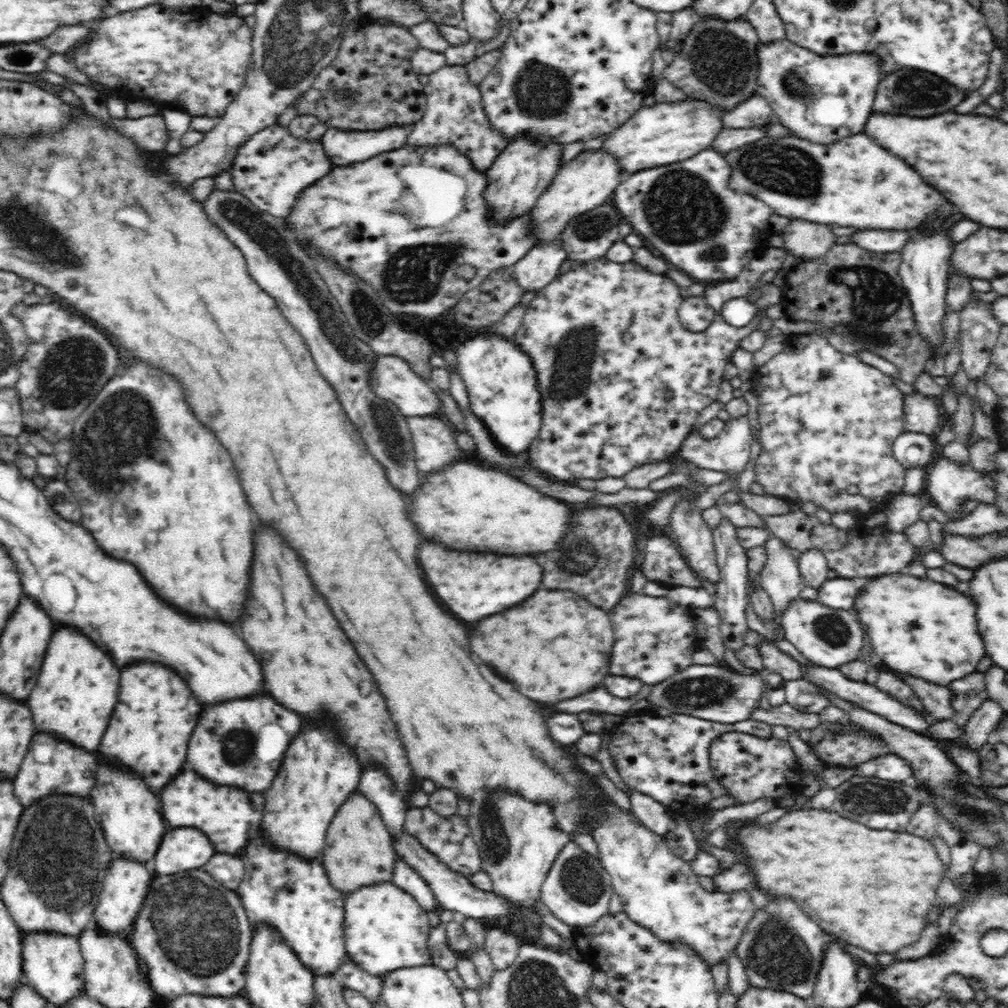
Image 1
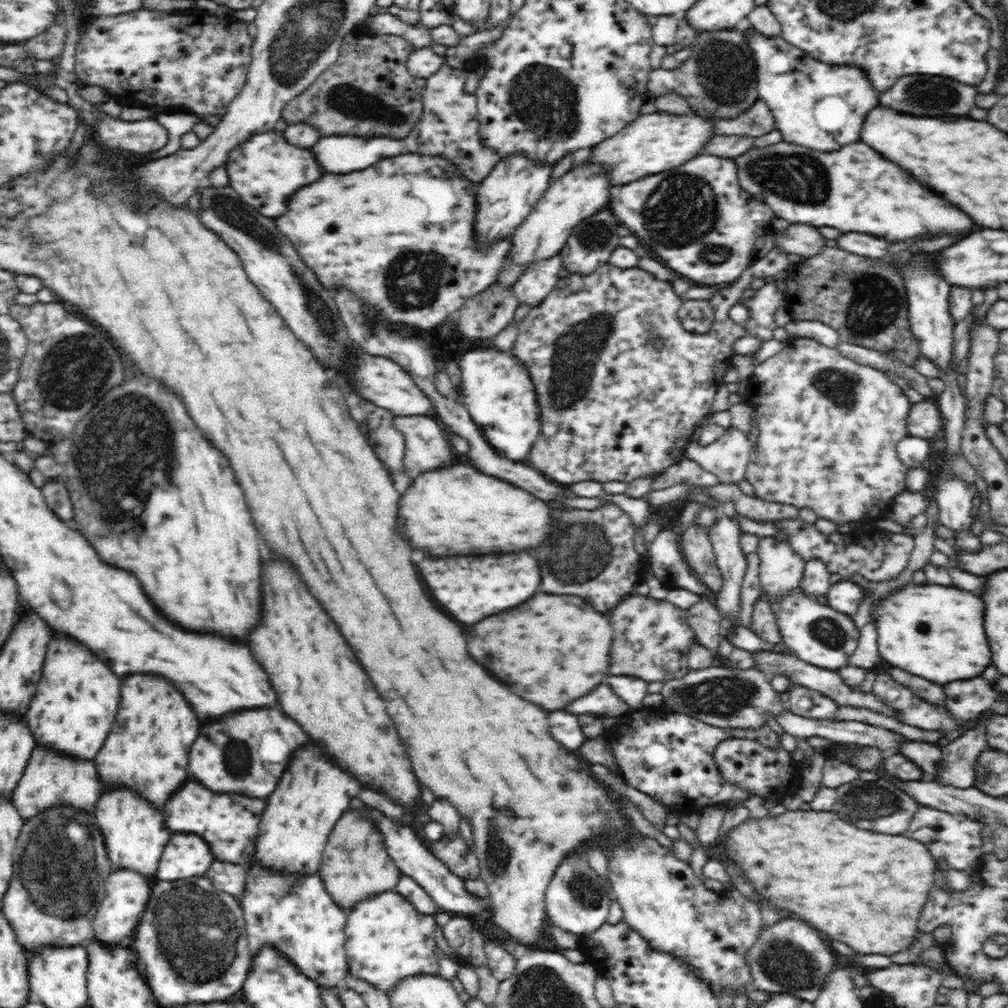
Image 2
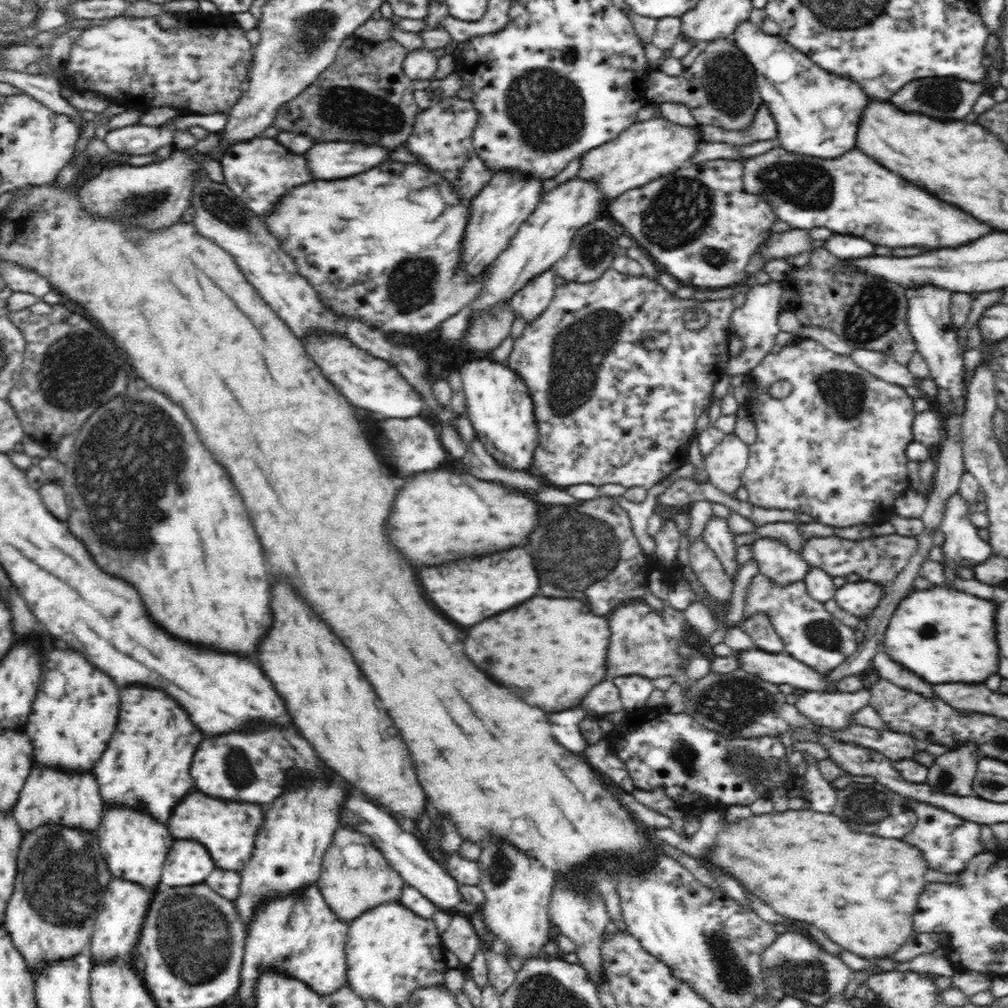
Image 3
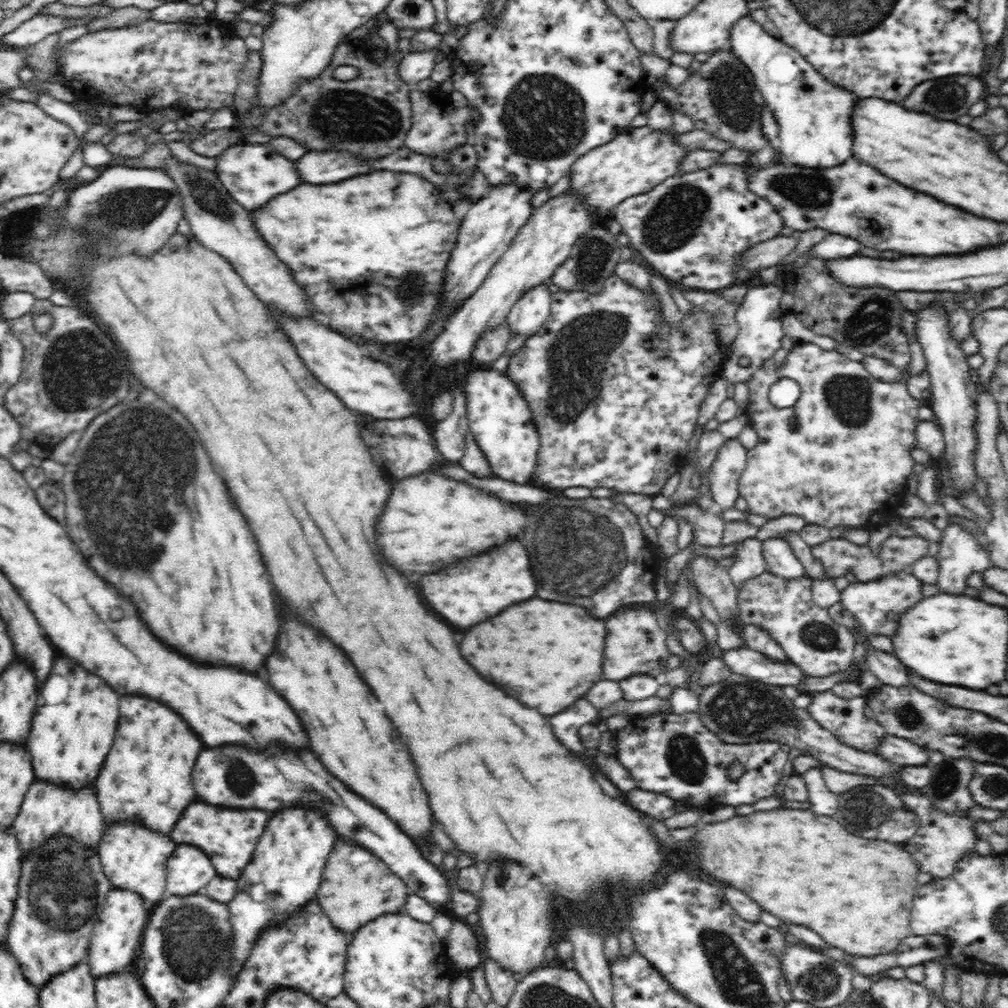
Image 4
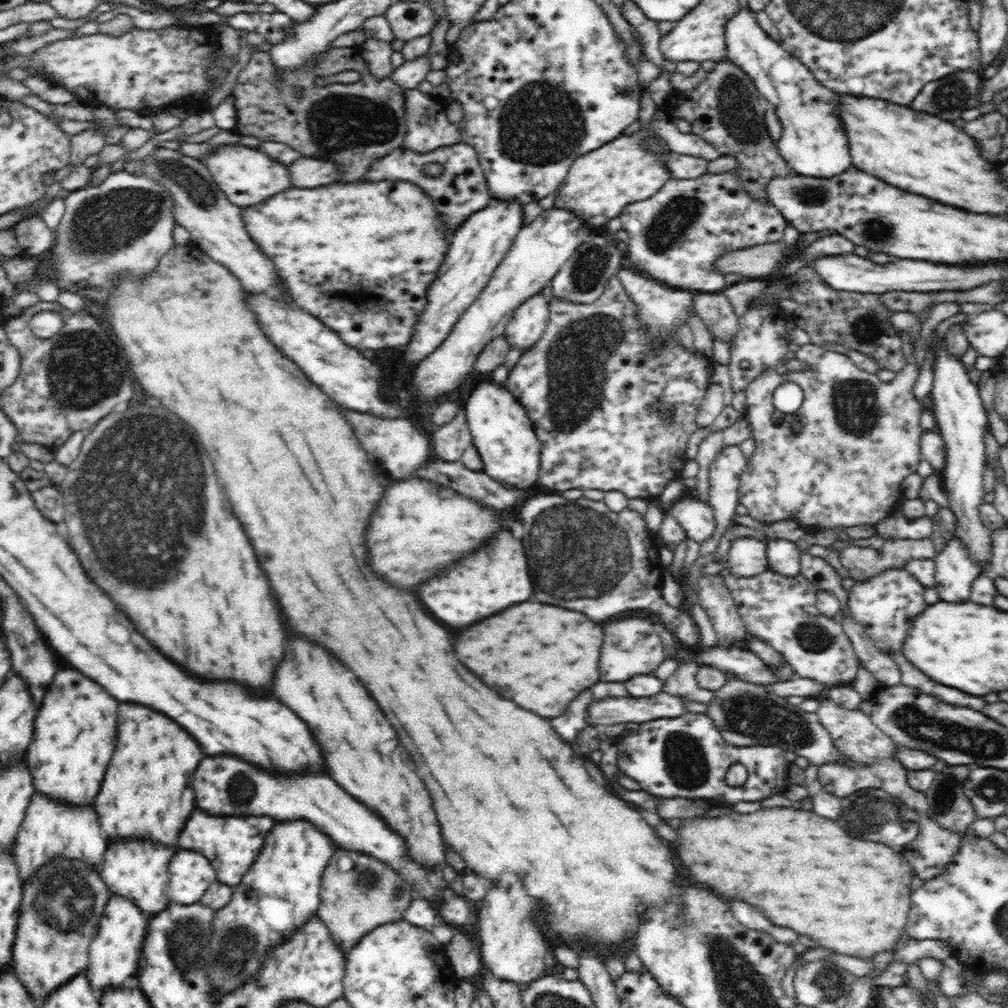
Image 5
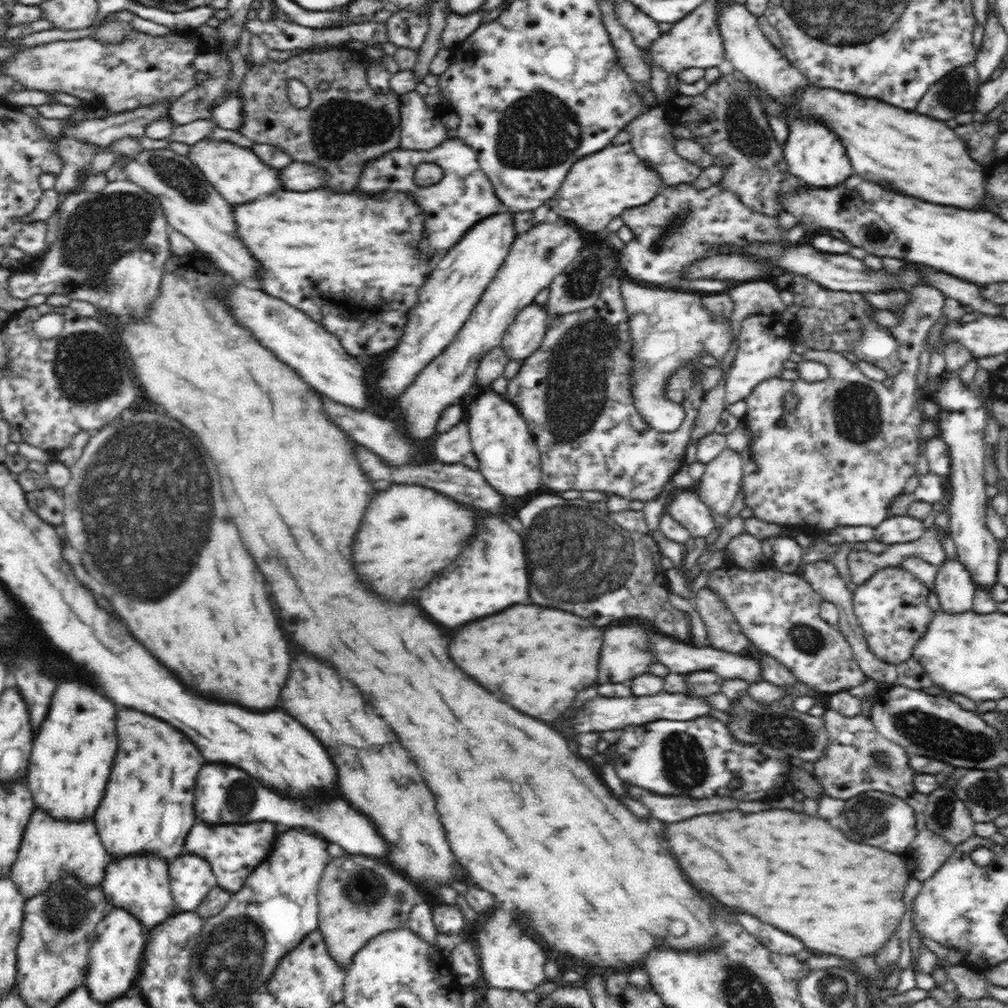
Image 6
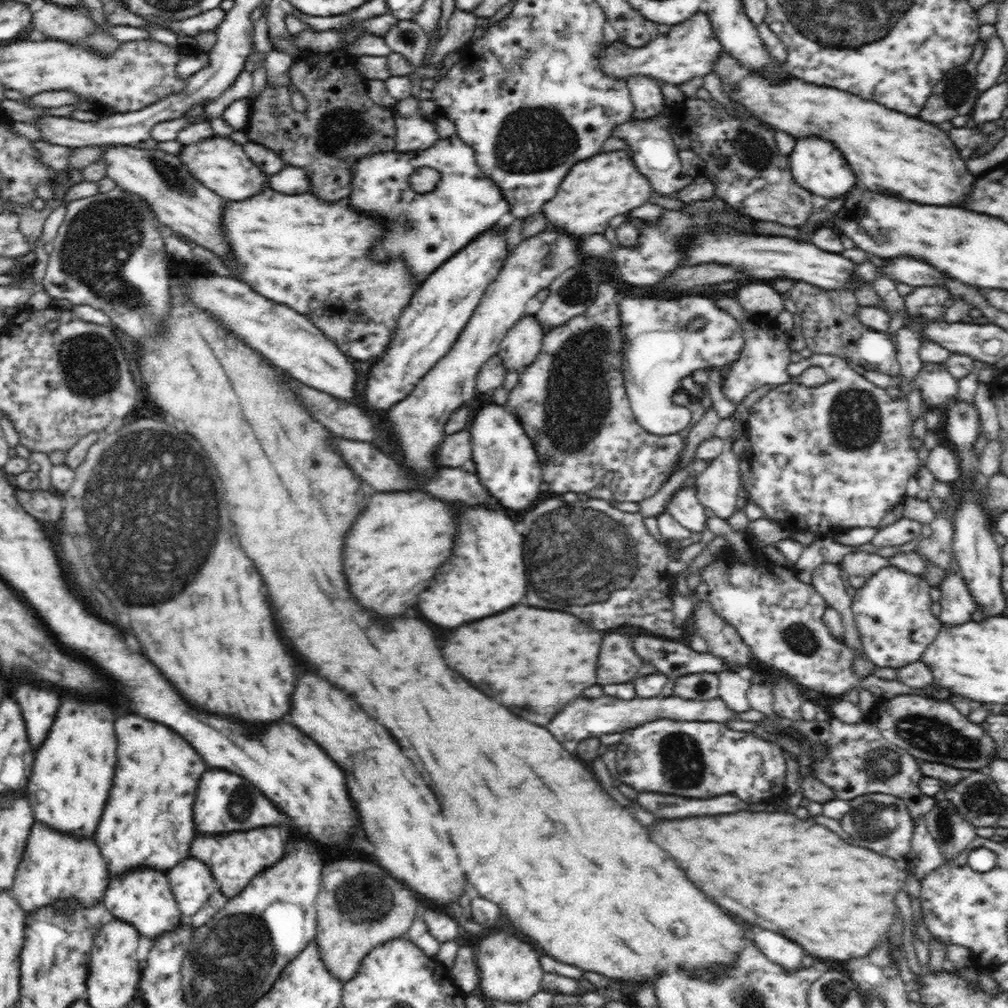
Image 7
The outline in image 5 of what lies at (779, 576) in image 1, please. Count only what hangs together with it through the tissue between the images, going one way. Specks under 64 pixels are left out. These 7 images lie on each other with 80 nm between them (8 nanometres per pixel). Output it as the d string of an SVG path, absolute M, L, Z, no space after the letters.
M770 539L766 546L766 556L771 571L787 577L801 574L798 543L786 539Z

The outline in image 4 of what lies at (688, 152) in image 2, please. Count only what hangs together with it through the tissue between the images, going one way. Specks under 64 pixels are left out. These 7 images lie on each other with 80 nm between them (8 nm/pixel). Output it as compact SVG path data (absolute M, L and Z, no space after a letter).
M648 125L630 128L614 140L590 150L571 164L569 192L577 192L585 205L598 216L612 216L616 206L634 194L650 192L654 186L681 172L679 162L688 149L675 142L672 132L660 132Z

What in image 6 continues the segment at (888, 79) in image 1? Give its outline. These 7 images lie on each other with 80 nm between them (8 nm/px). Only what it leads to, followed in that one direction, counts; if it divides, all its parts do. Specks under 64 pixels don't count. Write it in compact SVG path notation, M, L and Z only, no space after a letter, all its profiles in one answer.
M975 63L954 69L928 88L916 111L936 120L950 120L960 112L974 112L979 90L977 76Z

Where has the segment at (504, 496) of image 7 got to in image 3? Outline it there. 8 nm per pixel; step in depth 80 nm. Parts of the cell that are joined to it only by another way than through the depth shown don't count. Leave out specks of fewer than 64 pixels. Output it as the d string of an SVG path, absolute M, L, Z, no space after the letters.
M491 356L470 360L462 366L463 392L467 418L472 422L478 438L495 453L510 470L530 470L539 439L534 403L520 374L507 364L499 364Z

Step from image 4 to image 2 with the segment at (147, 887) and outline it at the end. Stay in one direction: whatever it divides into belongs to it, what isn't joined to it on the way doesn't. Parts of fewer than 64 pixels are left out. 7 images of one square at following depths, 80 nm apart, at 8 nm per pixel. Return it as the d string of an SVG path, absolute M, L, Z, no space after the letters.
M109 786L102 790L104 794L96 802L94 818L104 838L108 859L116 869L134 871L154 881L160 858L172 835L166 826L163 811L142 800L141 795L134 794L132 790L114 790Z

